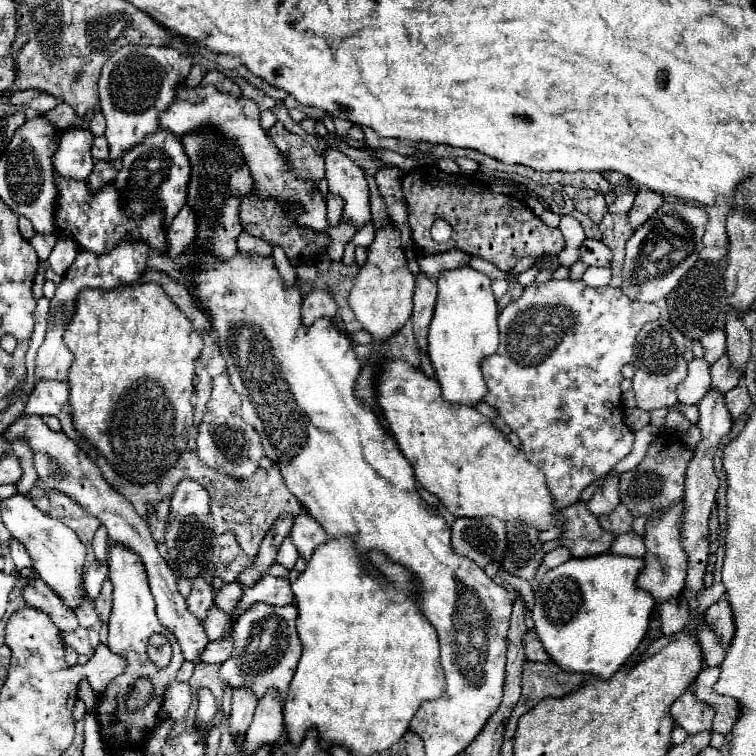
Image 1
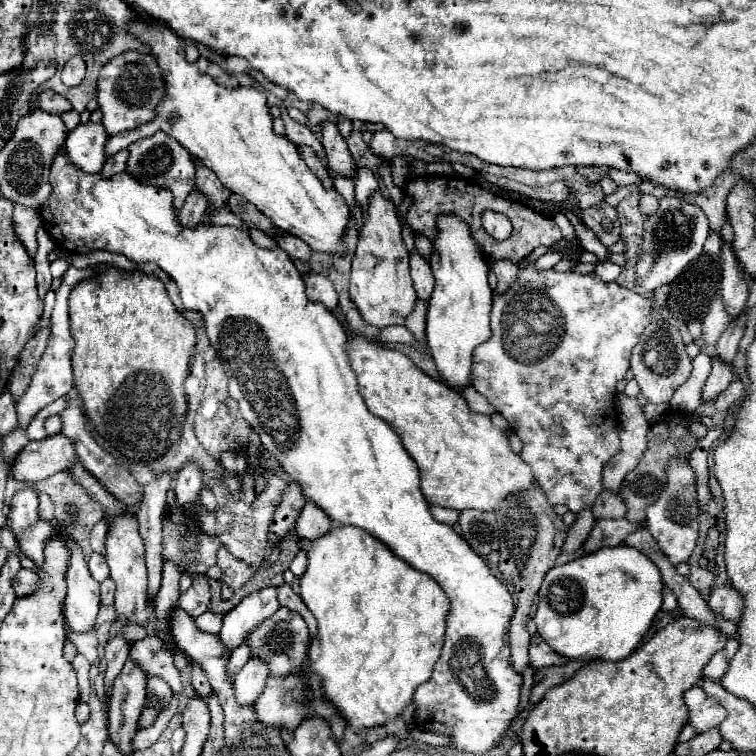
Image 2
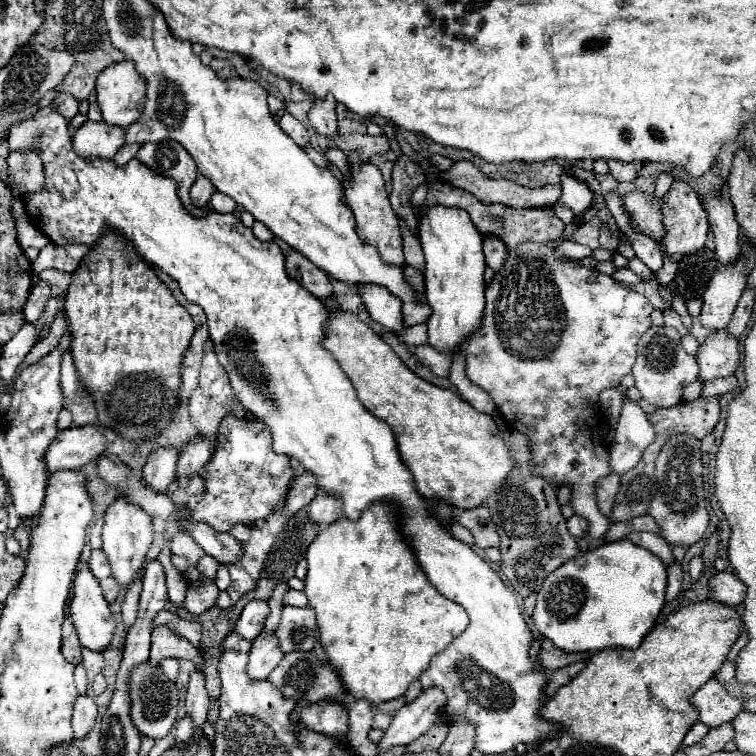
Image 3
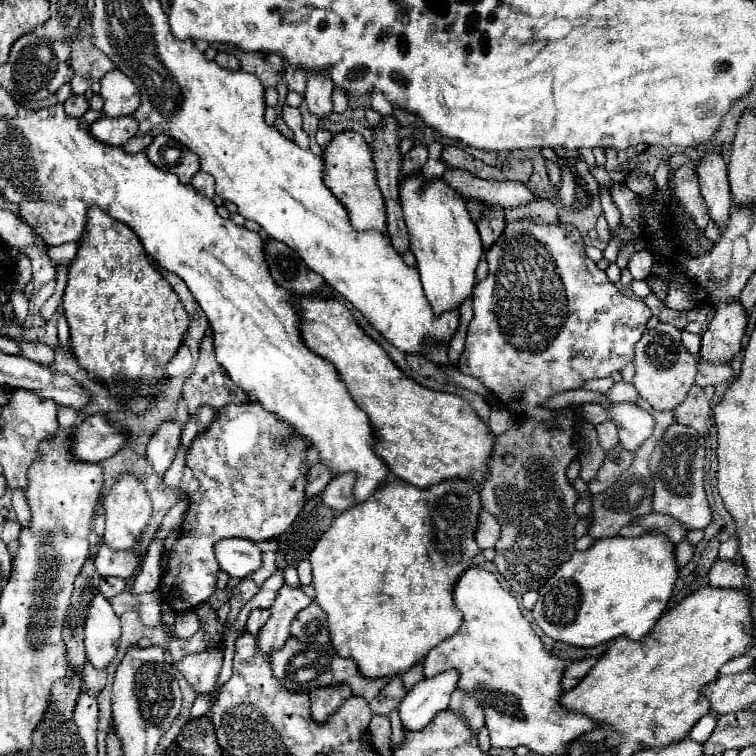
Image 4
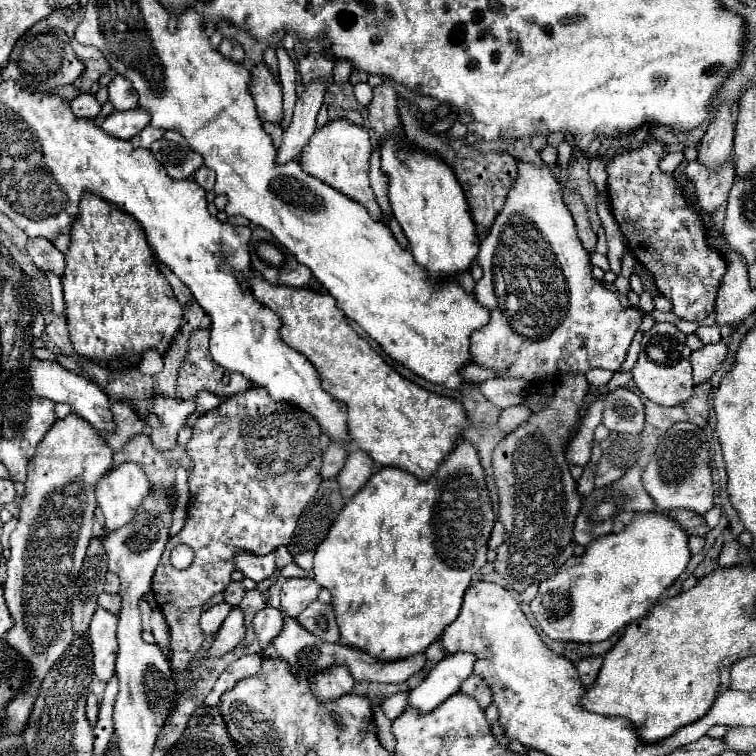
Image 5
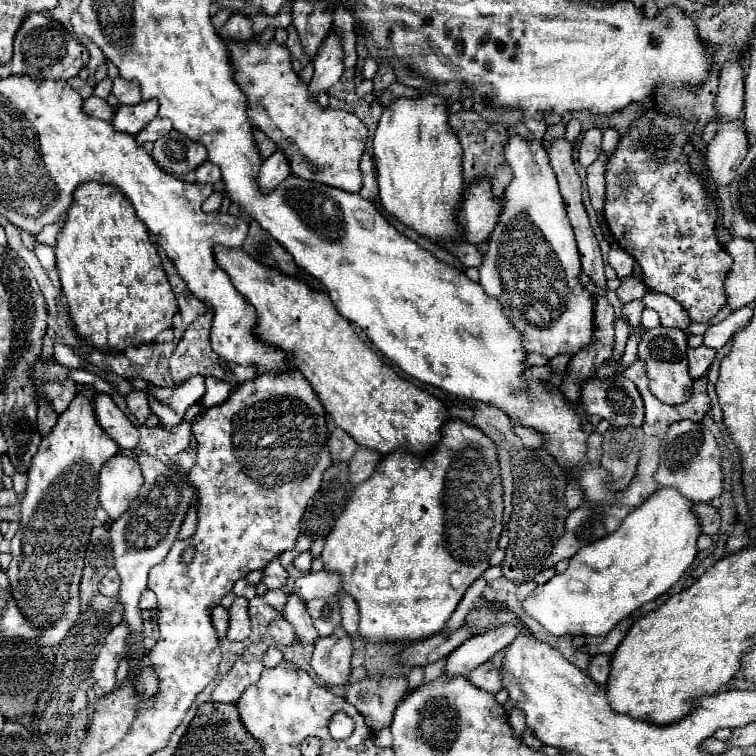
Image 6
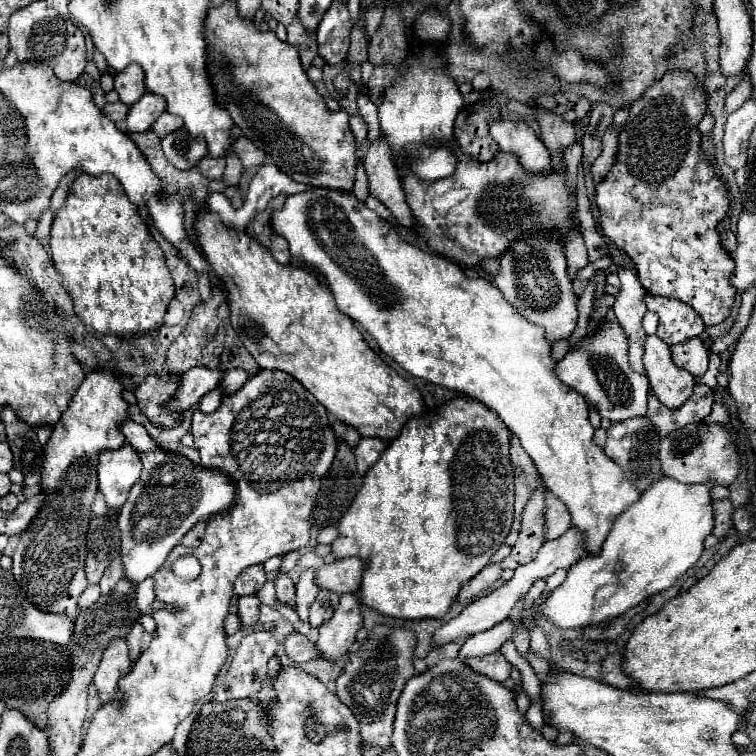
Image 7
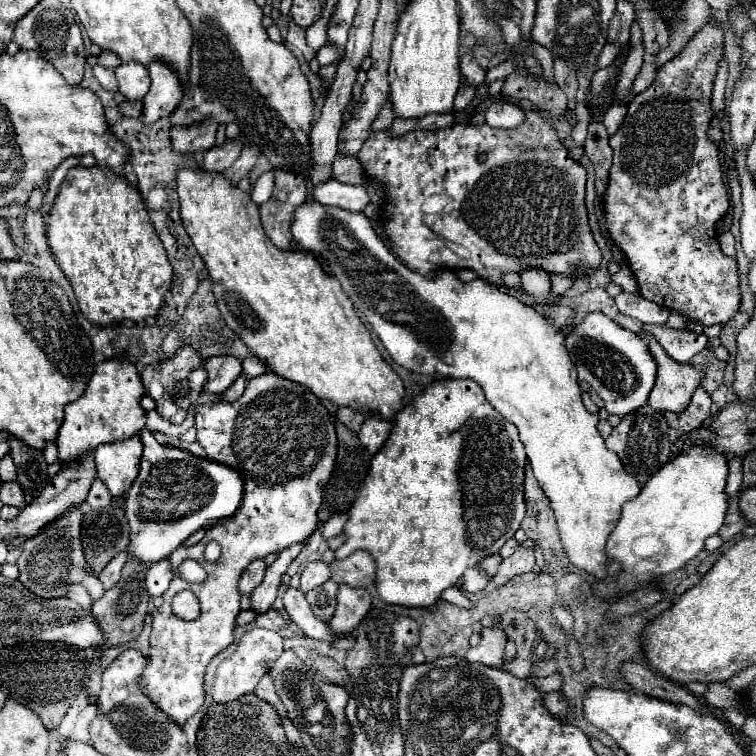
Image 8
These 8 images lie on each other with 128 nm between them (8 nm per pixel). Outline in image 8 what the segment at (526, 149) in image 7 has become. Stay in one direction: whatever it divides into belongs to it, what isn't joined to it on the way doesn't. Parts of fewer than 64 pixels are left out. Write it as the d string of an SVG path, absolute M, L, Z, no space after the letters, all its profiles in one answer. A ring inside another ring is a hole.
M508 100L492 102L486 108L484 116L492 128L516 128L516 126L520 126L520 122L524 122L522 108L508 102Z

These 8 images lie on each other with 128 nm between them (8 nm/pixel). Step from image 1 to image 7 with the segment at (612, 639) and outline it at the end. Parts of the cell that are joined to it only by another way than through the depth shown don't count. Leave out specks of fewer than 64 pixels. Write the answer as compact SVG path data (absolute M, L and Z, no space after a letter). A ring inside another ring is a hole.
M660 478L624 510L600 556L586 556L568 570L568 578L552 596L536 608L560 628L608 624L642 600L668 590L702 556L704 540L714 528L710 484L682 484L674 478ZM508 620L500 622L498 626L486 630L486 632L480 632L480 634L474 634L470 636L462 650L460 650L460 660L464 662L466 658L482 658L486 654L492 654L492 652L498 652L502 648L502 644L506 640L512 640L512 624Z

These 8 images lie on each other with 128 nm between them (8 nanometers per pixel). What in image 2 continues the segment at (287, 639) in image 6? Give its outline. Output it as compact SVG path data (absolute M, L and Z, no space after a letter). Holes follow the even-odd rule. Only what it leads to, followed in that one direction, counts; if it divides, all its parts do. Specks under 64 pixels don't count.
M262 588L248 594L234 610L230 610L222 620L220 638L230 648L238 648L244 638L270 618L280 608L276 598L276 588Z

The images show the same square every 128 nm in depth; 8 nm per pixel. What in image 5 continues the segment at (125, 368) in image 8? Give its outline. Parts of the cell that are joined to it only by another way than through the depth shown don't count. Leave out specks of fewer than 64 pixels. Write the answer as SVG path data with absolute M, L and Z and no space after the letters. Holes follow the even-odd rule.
M76 412L68 414L66 418L58 418L52 428L46 432L42 442L36 448L36 454L32 458L32 464L28 464L28 480L26 480L26 492L20 502L20 516L16 530L10 534L10 550L12 556L8 560L8 576L4 582L4 596L6 604L10 608L10 614L14 618L14 628L8 632L6 642L10 646L16 646L16 650L34 666L34 682L26 686L22 694L16 694L14 702L8 706L8 716L4 720L4 730L22 734L34 704L34 698L38 696L40 682L48 674L48 670L54 666L54 662L64 654L64 650L70 646L74 632L72 632L72 600L74 600L74 588L76 580L82 568L82 560L86 556L88 542L92 538L92 520L96 510L96 496L94 486L112 468L112 450L98 430L94 430L82 416Z

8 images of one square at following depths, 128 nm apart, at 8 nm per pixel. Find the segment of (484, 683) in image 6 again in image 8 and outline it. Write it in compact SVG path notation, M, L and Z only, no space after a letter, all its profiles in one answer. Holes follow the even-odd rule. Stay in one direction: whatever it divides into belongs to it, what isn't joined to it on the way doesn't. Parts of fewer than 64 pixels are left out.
M496 620L492 628L482 628L482 640L476 648L470 648L466 658L470 662L482 662L486 666L500 666L504 658L504 646L506 646L506 632Z

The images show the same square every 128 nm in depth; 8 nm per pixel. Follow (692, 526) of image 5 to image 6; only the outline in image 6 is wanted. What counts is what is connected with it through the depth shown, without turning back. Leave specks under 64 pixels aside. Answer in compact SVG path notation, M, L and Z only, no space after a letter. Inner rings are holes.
M700 502L694 506L696 508L696 514L702 522L702 532L704 534L716 534L718 528L720 528L720 514L718 514L718 508L706 504L706 502Z

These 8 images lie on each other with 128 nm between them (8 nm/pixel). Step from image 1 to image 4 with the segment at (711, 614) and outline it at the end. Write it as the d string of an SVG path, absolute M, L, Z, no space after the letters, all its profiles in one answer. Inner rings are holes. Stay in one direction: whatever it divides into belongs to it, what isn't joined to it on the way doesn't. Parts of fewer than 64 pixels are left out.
M716 560L710 568L710 586L716 588L744 588L746 570L742 560Z

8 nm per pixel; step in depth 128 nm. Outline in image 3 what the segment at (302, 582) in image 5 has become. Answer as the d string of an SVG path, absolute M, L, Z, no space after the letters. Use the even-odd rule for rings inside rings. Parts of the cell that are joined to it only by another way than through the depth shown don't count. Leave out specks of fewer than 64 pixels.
M288 590L284 594L284 600L282 600L284 606L308 606L308 598L304 592L298 592L298 590ZM262 632L254 638L252 650L250 650L250 662L248 662L248 674L254 680L268 678L268 674L278 666L282 660L282 650L278 646L278 638L274 632Z

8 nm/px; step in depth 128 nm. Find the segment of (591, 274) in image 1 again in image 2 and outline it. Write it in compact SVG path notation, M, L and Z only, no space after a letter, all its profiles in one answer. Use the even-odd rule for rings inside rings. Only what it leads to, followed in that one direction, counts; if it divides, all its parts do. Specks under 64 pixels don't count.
M598 262L594 272L596 272L596 274L598 274L602 280L612 282L612 280L616 280L616 278L622 274L622 266L612 264L612 262Z

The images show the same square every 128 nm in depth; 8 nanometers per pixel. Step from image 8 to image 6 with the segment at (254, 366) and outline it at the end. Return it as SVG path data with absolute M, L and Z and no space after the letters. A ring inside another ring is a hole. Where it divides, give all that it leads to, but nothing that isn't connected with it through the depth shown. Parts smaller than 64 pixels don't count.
M208 376L206 378L206 394L204 394L204 398L200 400L206 408L210 408L210 406L218 406L218 404L222 404L226 398L228 398L228 394L232 392L232 384L230 382L222 382L222 380L218 380L218 378L212 378L212 376Z

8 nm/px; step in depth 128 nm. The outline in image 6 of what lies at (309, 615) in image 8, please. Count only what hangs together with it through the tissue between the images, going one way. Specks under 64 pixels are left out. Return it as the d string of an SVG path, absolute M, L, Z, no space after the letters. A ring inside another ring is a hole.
M274 558L266 568L264 568L264 584L268 590L276 590L282 588L288 580L288 572L282 568L282 564L278 562L278 558Z

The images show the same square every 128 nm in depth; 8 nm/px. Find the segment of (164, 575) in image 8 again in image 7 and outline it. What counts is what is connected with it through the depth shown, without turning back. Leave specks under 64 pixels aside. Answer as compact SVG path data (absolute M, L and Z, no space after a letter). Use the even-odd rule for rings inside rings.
M146 578L144 582L140 582L138 584L138 588L136 588L136 596L138 596L138 610L144 614L148 608L150 608L150 604L154 602L154 578Z

